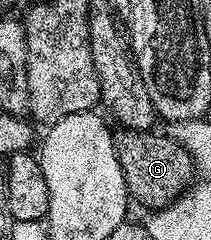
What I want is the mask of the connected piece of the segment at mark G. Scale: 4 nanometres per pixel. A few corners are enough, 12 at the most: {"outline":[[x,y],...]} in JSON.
{"outline":[[118,130],[127,189],[148,209],[195,183],[193,158],[168,134]]}

